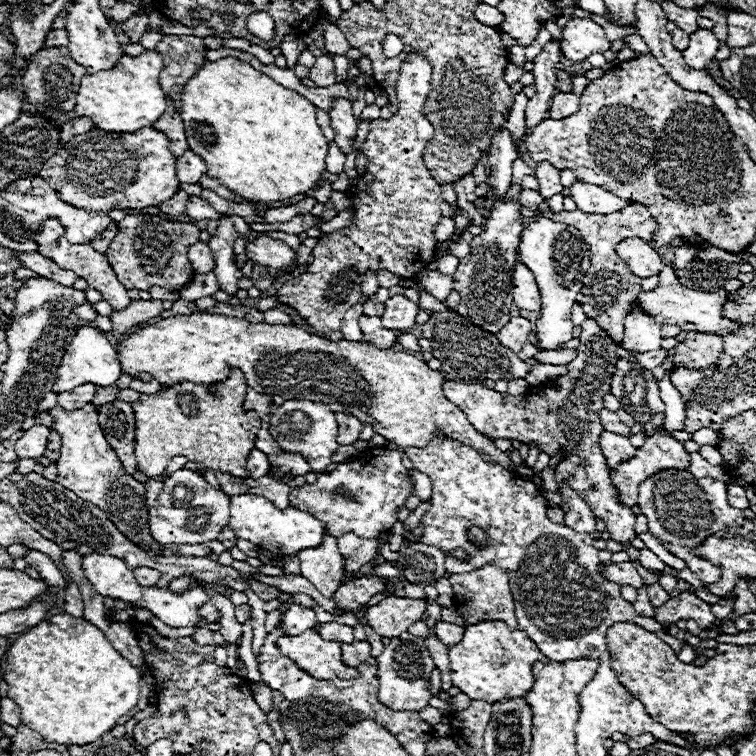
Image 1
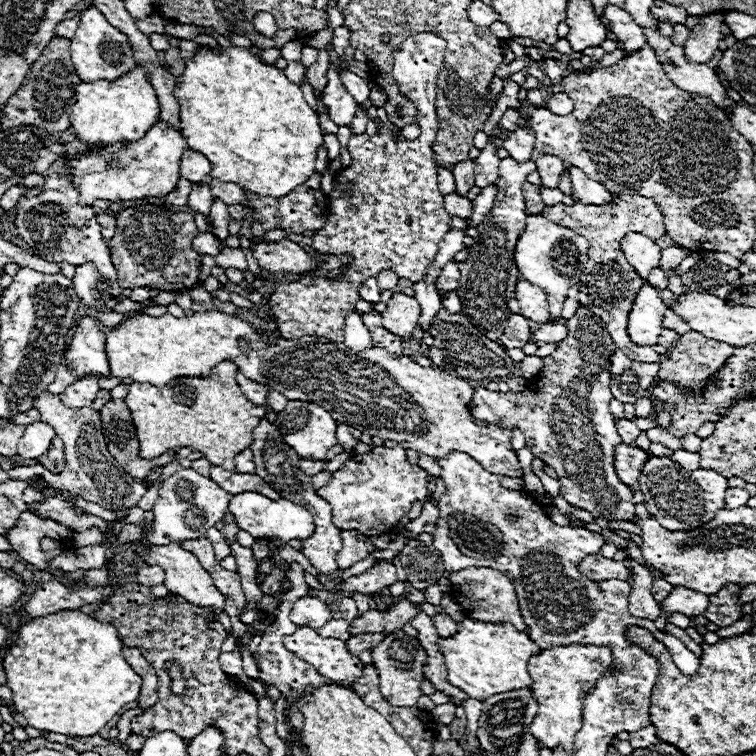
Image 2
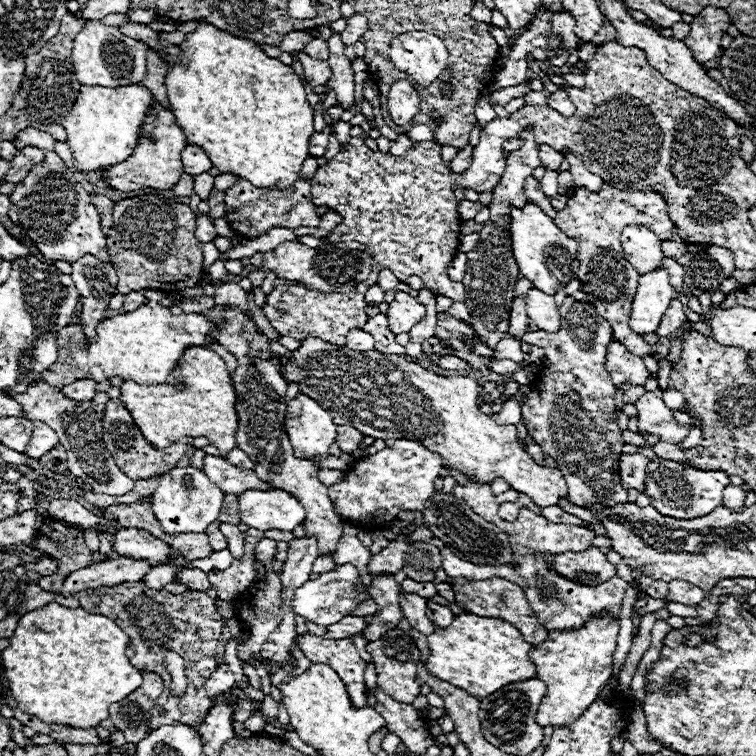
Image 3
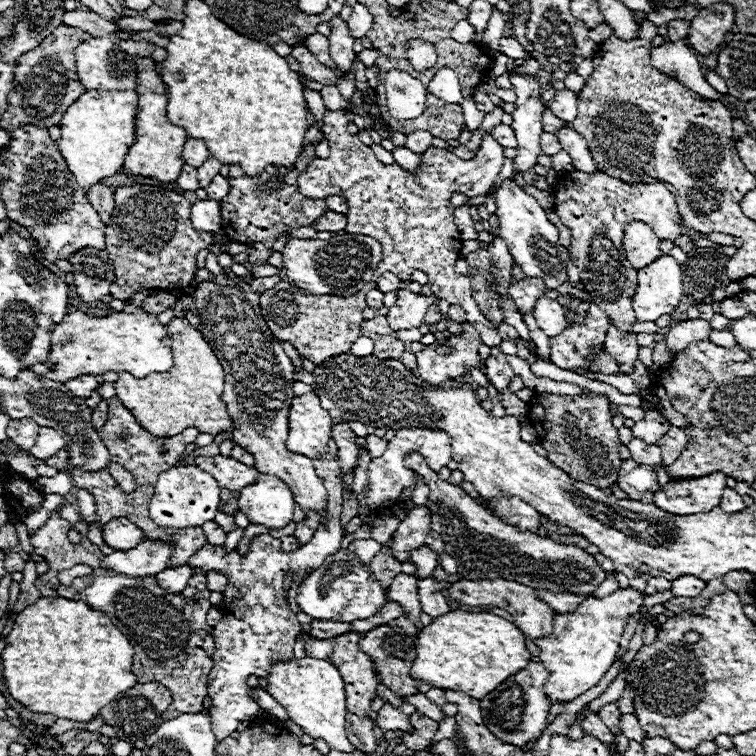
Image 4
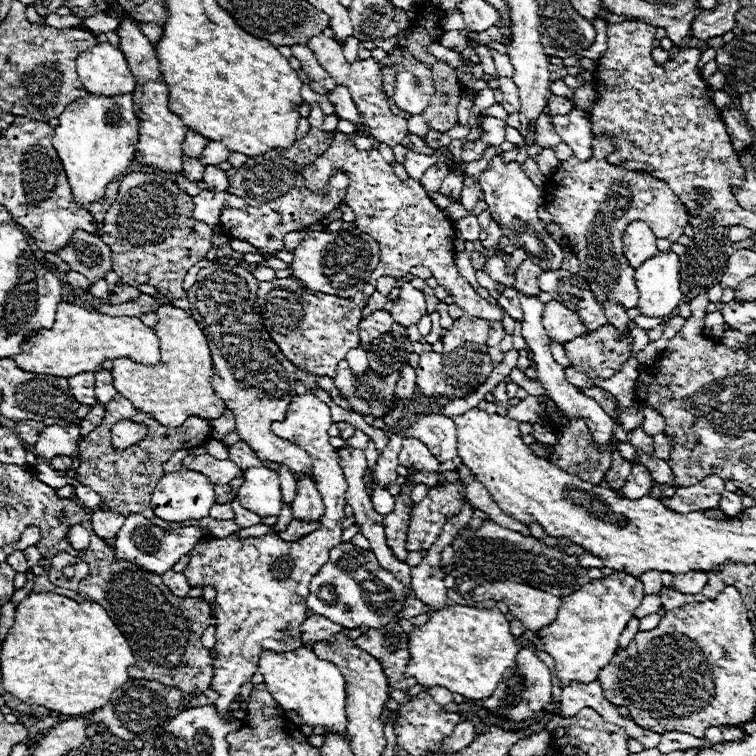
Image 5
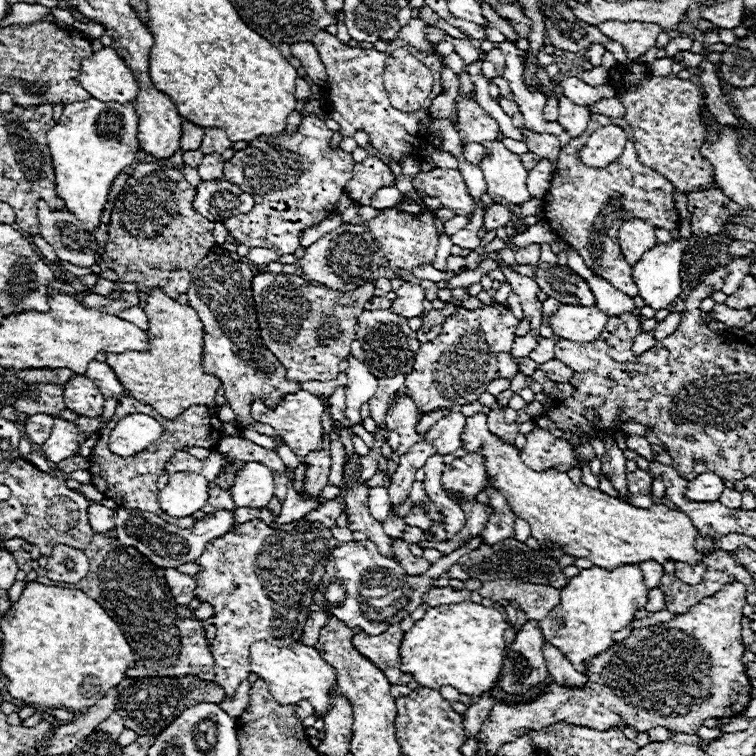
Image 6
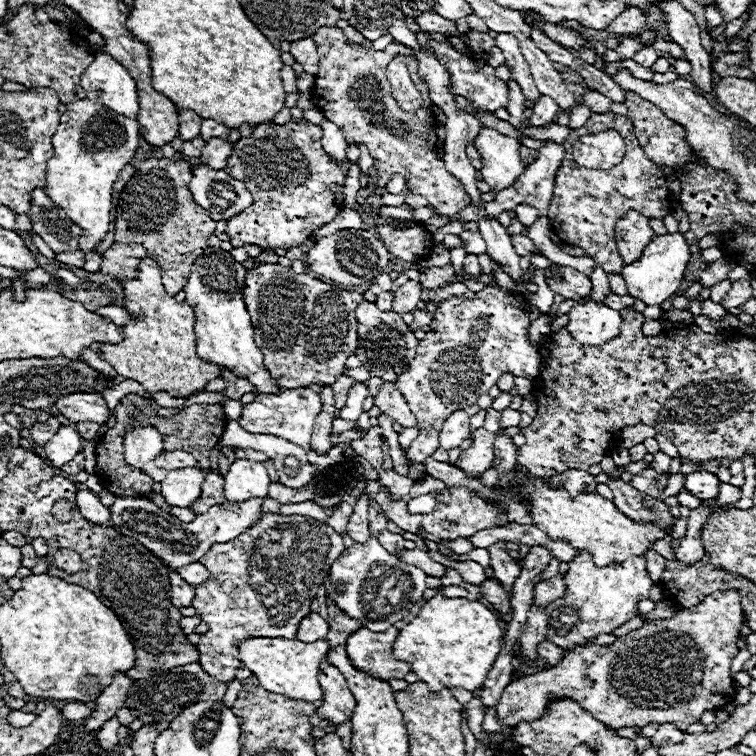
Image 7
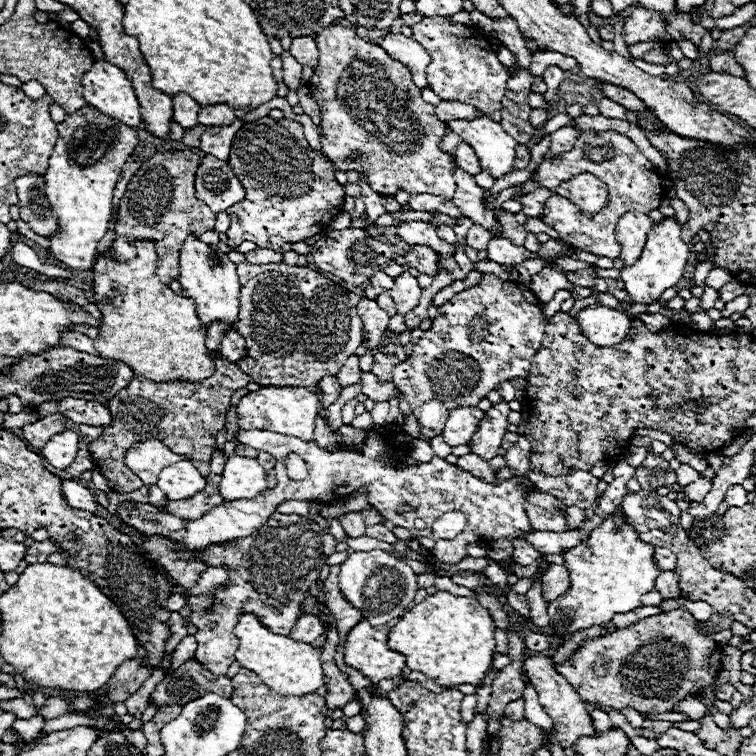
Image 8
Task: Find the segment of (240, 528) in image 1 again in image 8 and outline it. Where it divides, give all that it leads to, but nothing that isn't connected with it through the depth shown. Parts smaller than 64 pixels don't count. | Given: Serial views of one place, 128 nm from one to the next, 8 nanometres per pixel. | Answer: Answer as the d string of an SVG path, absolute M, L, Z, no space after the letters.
M232 456L224 466L218 488L224 500L250 500L266 490L266 470L256 458Z

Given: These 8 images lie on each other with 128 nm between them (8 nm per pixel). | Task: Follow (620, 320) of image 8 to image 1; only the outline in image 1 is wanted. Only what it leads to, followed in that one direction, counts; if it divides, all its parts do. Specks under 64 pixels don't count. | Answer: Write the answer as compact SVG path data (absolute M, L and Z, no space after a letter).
M516 262L516 272L512 274L512 296L514 296L514 304L522 310L528 310L528 312L542 310L542 298L536 286L536 280L532 272L520 262Z

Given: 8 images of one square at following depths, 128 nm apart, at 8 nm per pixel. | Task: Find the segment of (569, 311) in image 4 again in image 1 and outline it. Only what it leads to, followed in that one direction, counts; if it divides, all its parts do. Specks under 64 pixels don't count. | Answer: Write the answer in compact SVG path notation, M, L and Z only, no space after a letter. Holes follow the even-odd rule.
M592 318L582 322L580 328L580 346L576 348L578 354L570 364L566 364L567 375L558 376L556 382L532 386L525 394L512 396L490 390L484 384L458 384L448 380L444 384L444 394L466 414L468 422L480 434L536 444L536 448L548 456L560 452L562 458L556 466L556 482L566 482L588 504L592 514L604 520L610 538L618 542L630 542L636 536L636 516L632 508L620 502L618 488L610 480L610 468L600 448L600 434L604 432L604 426L598 412L604 408L602 398L610 392L610 378L616 370L616 344ZM572 374L576 380L571 380L569 376ZM556 391L565 393L565 396L556 396ZM566 402L572 402L574 406L566 406Z

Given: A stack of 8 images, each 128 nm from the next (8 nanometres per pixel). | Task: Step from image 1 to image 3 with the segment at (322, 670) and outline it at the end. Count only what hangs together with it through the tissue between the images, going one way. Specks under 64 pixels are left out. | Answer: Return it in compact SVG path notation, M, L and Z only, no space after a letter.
M306 632L302 638L298 638L298 644L308 660L324 662L330 668L336 668L338 676L348 688L348 696L354 708L366 706L366 662L360 658L352 640L328 640L324 636L312 636L312 632Z

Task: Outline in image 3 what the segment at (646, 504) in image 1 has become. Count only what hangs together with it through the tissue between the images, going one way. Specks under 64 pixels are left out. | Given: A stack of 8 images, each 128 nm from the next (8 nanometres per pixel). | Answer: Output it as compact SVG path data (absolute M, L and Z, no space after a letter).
M656 458L648 464L648 480L644 494L650 496L652 506L658 512L664 512L664 516L676 516L676 518L696 518L712 512L712 508L722 504L722 490L728 486L728 474L722 470L696 470L688 468L670 460Z

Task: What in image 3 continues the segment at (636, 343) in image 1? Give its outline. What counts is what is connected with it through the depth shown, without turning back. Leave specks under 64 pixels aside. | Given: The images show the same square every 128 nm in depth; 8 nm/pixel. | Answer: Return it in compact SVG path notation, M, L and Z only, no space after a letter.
M656 268L648 274L642 274L630 314L632 330L636 330L638 334L656 332L660 318L674 298L676 292L670 286L670 276L666 268Z

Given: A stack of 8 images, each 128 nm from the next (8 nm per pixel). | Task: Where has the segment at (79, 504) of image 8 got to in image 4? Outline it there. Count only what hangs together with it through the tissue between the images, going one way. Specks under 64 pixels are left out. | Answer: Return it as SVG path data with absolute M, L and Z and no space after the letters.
M114 518L114 520L106 522L106 524L102 524L100 530L102 530L104 542L114 550L132 548L144 536L144 532L126 518Z

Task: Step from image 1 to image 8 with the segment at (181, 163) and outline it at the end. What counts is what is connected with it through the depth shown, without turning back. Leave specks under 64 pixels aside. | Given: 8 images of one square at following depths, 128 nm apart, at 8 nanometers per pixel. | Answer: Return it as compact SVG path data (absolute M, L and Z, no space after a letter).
M180 92L176 96L172 96L172 118L174 122L178 122L182 128L192 128L198 124L198 102L194 98L190 98L188 94Z

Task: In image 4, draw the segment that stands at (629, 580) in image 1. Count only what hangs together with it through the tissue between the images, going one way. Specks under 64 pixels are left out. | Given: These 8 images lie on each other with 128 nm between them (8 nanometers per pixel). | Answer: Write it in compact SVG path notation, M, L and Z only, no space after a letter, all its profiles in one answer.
M410 452L404 464L418 472L418 476L428 484L430 496L428 506L432 514L432 528L442 536L442 540L458 550L450 550L450 556L458 562L458 574L466 580L516 580L518 584L528 584L536 590L546 592L570 592L588 594L606 580L604 572L594 556L586 554L576 546L556 544L554 540L540 538L530 532L520 532L514 526L504 524L500 518L490 514L484 506L476 504L460 486L454 486L438 478L438 472L428 468L420 452Z

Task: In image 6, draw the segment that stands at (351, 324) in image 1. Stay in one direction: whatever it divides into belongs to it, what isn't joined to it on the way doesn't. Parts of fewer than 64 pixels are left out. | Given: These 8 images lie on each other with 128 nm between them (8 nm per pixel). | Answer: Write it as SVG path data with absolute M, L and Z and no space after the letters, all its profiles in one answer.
M348 356L348 384L346 384L346 412L344 416L348 422L362 422L360 418L360 408L364 402L368 402L378 386L378 378L372 376L366 366L356 360L354 356Z

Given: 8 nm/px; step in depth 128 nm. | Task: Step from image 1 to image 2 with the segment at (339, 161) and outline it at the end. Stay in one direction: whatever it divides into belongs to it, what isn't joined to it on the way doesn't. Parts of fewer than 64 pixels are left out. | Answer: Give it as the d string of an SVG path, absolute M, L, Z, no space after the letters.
M324 134L322 138L324 138L324 146L328 150L328 158L336 158L340 154L340 142L338 142L338 138L334 134Z

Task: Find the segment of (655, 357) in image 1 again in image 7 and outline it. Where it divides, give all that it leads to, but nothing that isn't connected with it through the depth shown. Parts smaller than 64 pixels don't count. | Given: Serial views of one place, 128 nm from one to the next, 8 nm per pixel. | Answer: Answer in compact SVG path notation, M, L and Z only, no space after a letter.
M612 112L592 113L583 127L572 130L566 142L572 144L578 137L597 134L608 129L614 129L622 134L626 144L624 160L610 170L588 170L578 166L572 160L572 154L566 154L554 180L554 196L548 208L548 218L554 232L566 236L560 238L564 244L584 248L586 254L590 254L590 258L596 260L596 264L600 264L606 272L620 274L624 260L618 254L616 240L614 240L614 226L620 220L620 216L624 216L624 212L628 210L636 210L648 218L662 220L666 214L672 212L672 206L670 206L670 190L666 186L666 174L652 160L646 158L636 136L630 132L632 130L630 118Z

